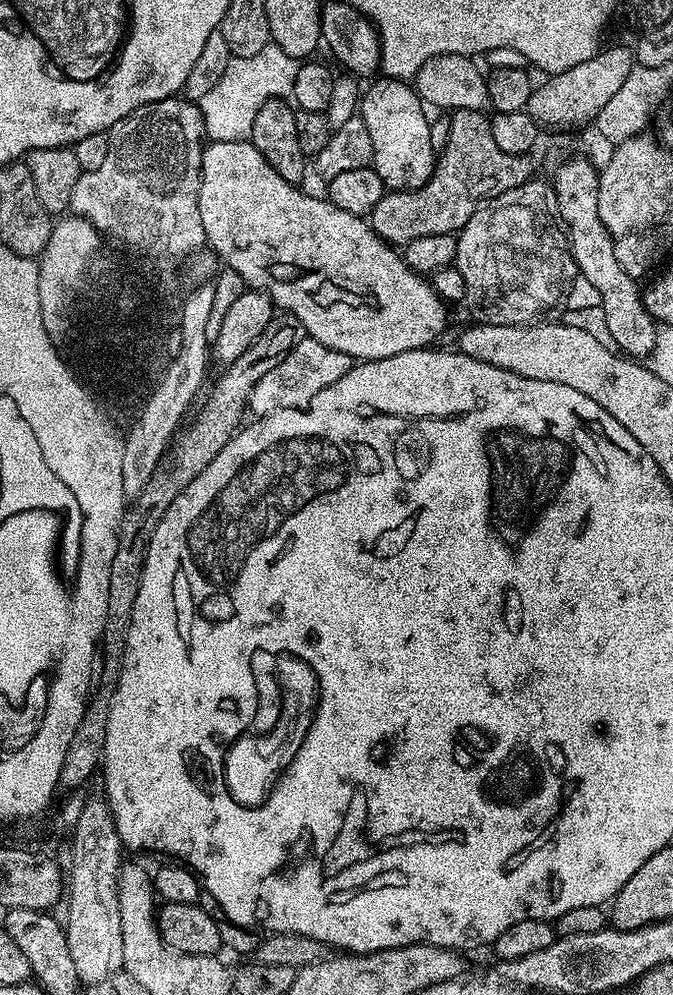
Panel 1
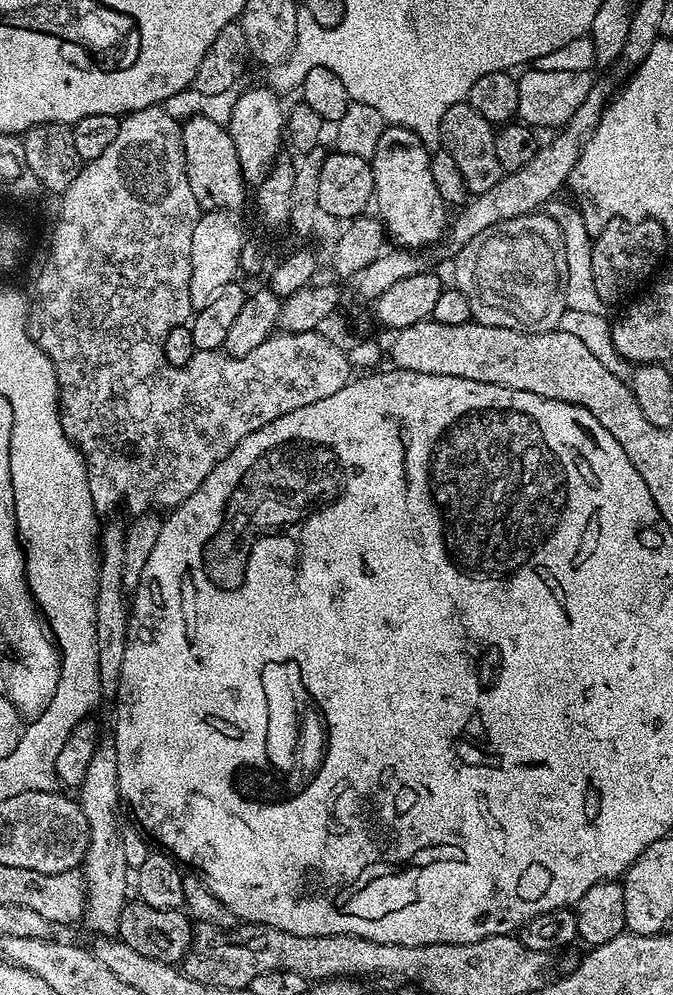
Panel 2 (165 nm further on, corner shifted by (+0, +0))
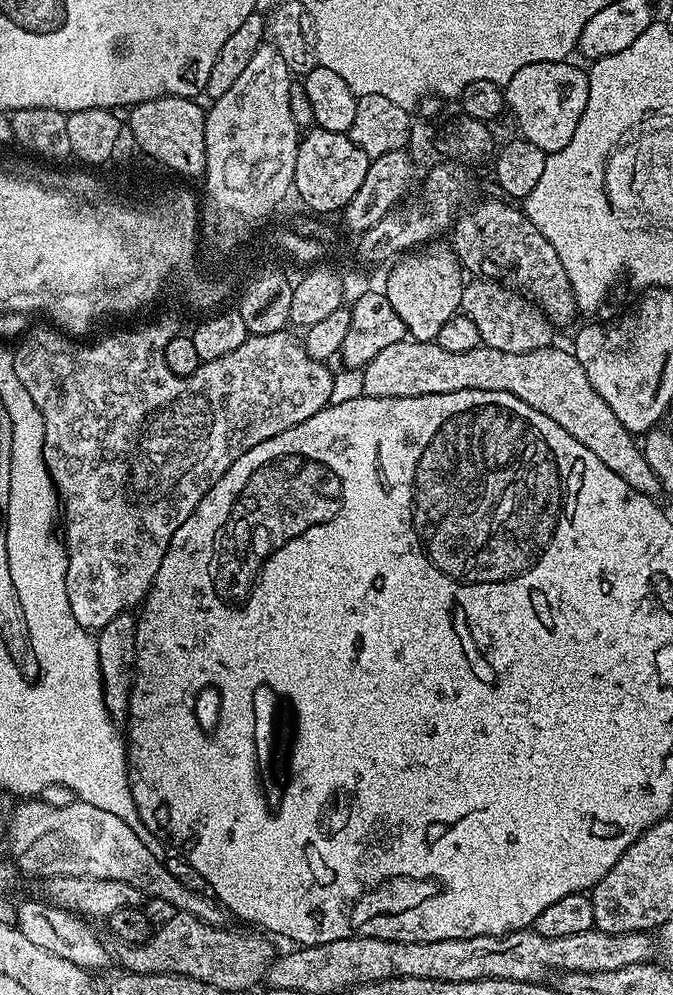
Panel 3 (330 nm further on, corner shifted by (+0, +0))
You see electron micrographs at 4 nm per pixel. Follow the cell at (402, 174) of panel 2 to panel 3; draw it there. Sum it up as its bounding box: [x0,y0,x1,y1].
[382,242,466,341]

